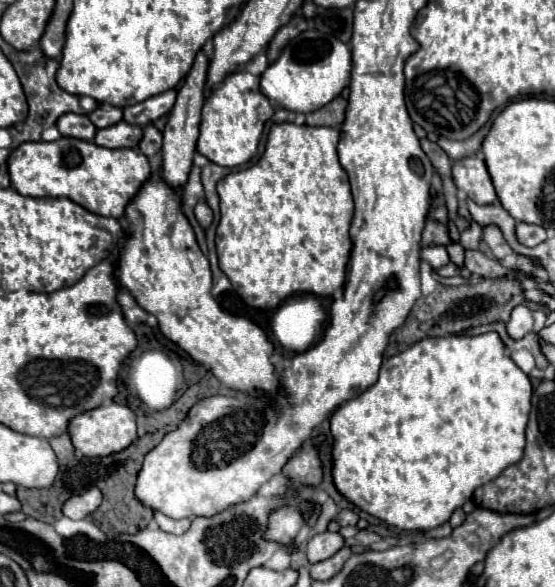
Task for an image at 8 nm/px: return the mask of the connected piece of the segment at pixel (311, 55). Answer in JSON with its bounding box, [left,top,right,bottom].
[259,29,351,113]

